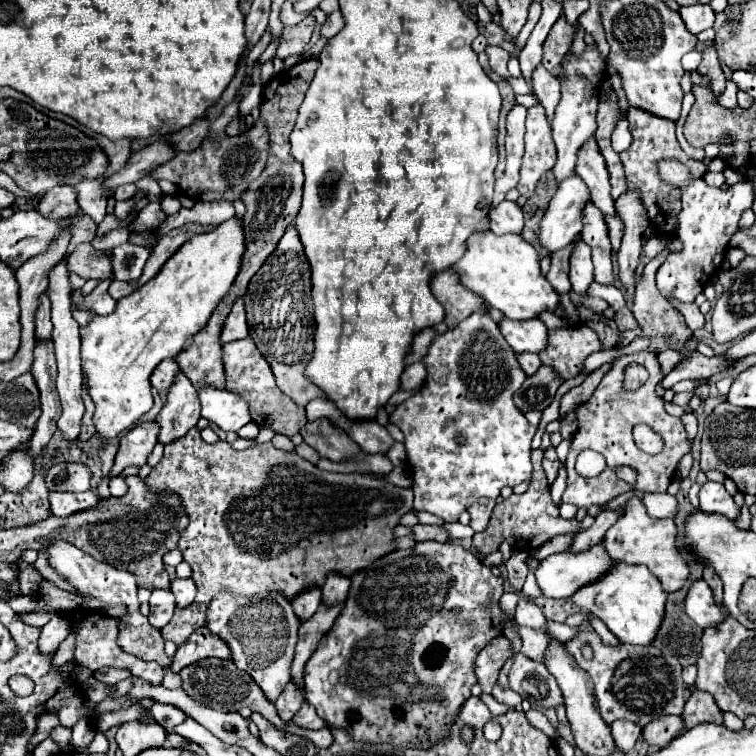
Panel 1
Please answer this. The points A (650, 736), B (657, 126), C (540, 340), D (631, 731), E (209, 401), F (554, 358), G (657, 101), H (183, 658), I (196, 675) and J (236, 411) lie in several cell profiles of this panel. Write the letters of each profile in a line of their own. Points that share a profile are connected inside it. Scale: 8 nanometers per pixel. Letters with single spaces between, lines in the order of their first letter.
A
B
C
D
E J
F
G
H
I

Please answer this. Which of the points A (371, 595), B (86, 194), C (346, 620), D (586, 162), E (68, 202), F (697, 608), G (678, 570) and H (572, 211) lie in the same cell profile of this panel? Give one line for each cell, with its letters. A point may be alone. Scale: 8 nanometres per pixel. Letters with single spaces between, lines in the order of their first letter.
A C
B
D
E
F
G
H

